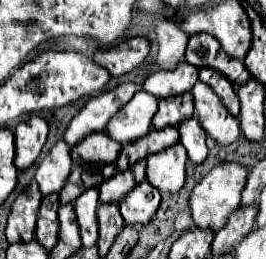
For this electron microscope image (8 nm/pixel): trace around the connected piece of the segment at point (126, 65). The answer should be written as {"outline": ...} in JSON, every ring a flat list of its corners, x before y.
{"outline":[[137,36,137,38,123,40,113,48,95,52,93,60,101,64,105,70,109,70,109,74,121,76,131,72,135,66,139,66,147,54,149,54,149,42]]}

